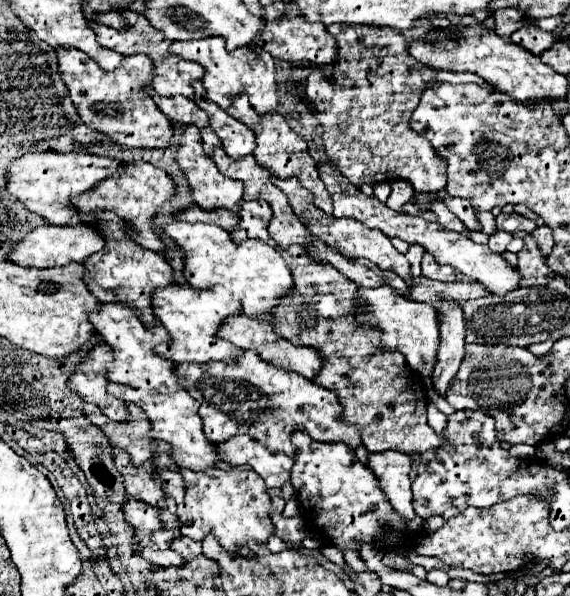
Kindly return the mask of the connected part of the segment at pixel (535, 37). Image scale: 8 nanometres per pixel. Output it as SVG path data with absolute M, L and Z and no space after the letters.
M524 23L518 31L512 33L512 43L518 43L520 47L526 47L528 51L532 51L534 55L542 55L544 49L550 49L554 45L554 35L548 31L542 31L536 25Z

